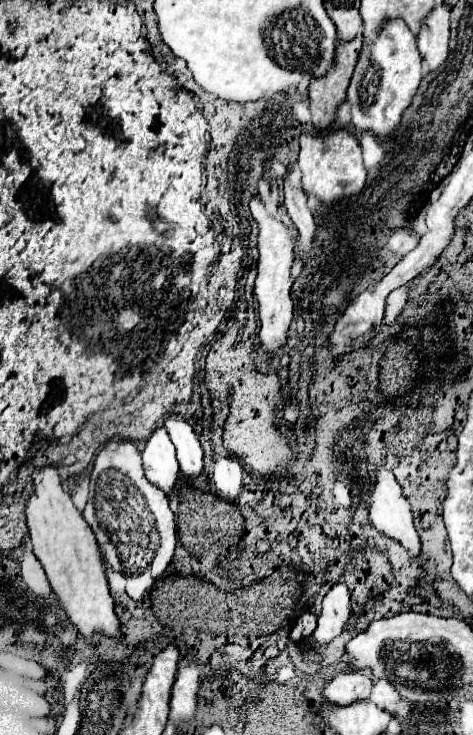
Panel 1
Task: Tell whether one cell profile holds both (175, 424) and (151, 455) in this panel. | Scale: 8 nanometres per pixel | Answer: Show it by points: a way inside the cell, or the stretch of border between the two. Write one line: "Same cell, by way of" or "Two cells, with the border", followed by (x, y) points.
Two cells, with the border (164, 424), (166, 430), (168, 431), (169, 437), (172, 439), (172, 442), (174, 443), (177, 452), (178, 464), (181, 468), (181, 477)

